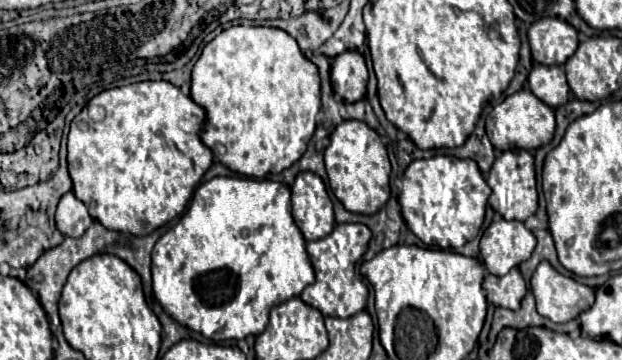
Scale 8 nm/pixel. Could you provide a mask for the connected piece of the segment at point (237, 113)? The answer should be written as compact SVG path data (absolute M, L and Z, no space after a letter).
M233 26L223 30L203 48L191 76L191 98L207 112L201 140L213 154L233 172L265 178L267 174L283 172L307 150L321 110L321 84L317 66L303 56L297 48L297 40L287 32L281 32L281 28Z

